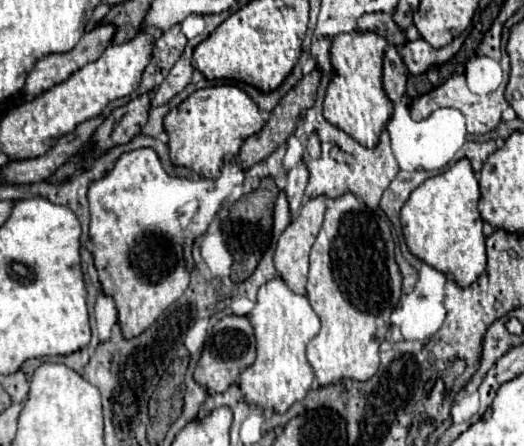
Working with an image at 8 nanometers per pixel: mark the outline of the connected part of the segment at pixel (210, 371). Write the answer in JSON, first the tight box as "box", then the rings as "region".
{"box":[194,315,256,393],"region":[[[228,315],[214,325],[212,335],[208,337],[204,351],[202,351],[202,357],[196,365],[194,381],[210,393],[224,393],[230,385],[238,383],[242,369],[248,369],[254,361],[256,361],[256,339],[254,339],[254,331],[252,331],[250,321],[246,317]]]}

